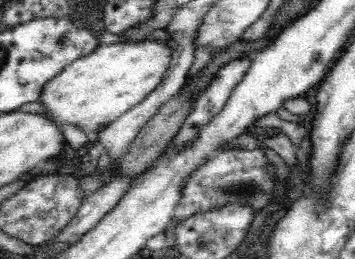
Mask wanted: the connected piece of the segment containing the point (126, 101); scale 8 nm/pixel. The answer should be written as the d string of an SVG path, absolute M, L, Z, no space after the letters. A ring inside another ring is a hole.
M154 40L99 45L92 54L68 64L54 80L45 84L39 102L44 104L46 114L41 115L51 116L56 125L74 125L94 146L105 127L140 104L158 86L173 56L174 46Z

